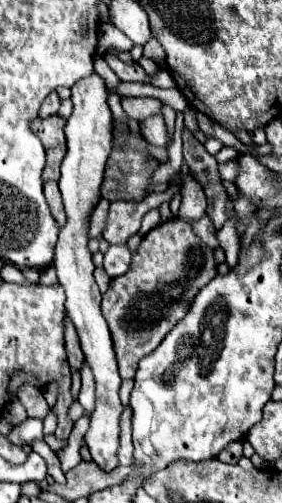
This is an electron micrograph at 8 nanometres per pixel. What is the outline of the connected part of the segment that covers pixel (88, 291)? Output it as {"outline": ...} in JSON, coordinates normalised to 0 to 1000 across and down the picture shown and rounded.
{"outline":[[[348,145],[312,149],[305,157],[284,157],[255,173],[255,205],[262,221],[241,233],[234,245],[234,280],[241,280],[241,304],[220,320],[220,352],[206,360],[213,384],[227,396],[241,443],[220,451],[220,463],[206,467],[199,483],[199,507],[191,507],[191,535],[206,543],[206,559],[220,563],[234,579],[234,622],[248,638],[270,650],[284,690],[298,702],[298,714],[312,730],[333,742],[340,753],[340,809],[319,829],[319,849],[298,865],[326,913],[348,920],[355,932],[397,936],[418,928],[418,865],[426,865],[426,825],[433,825],[433,801],[418,789],[426,773],[426,742],[411,726],[411,706],[397,690],[397,670],[383,658],[383,646],[369,638],[369,626],[355,618],[355,579],[326,551],[333,523],[326,507],[305,491],[312,483],[312,447],[319,447],[319,423],[340,412],[355,396],[355,368],[369,360],[369,332],[383,320],[383,308],[397,300],[397,221],[383,213],[383,173],[369,157]]]}

